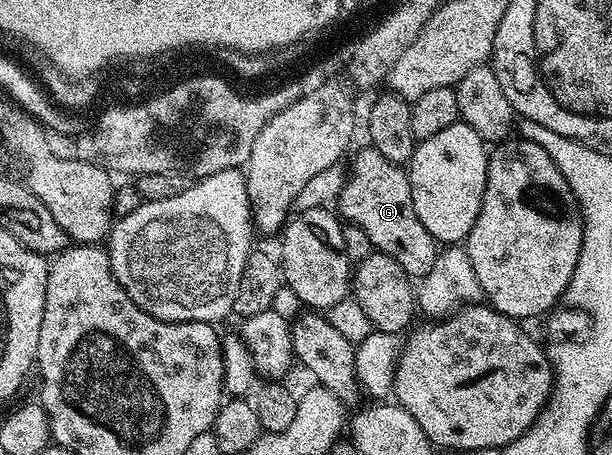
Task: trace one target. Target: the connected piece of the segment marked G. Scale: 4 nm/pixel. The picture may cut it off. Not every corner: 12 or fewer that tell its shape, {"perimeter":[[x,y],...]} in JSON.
{"perimeter":[[374,147],[349,163],[337,200],[412,280],[435,238],[413,209],[407,172]]}

